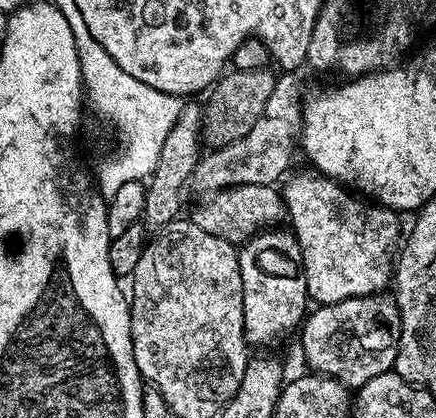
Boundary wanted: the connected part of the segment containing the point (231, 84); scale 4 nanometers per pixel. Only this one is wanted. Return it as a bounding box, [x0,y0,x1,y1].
[202,68,276,148]

